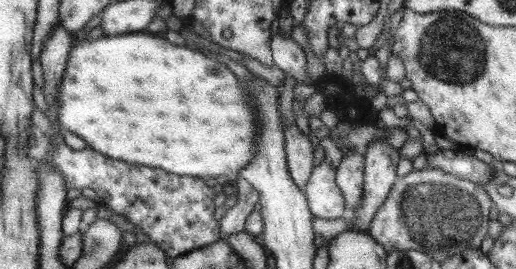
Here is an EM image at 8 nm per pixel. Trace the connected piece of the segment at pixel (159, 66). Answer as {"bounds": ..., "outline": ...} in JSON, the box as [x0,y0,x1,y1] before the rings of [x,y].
{"bounds":[57,32,257,179],"outline":[[[135,32],[121,35],[105,35],[97,39],[82,39],[72,46],[66,62],[66,69],[57,87],[57,120],[64,129],[84,139],[88,146],[111,159],[126,161],[128,164],[148,165],[158,167],[164,171],[172,171],[179,176],[218,177],[227,175],[229,179],[238,179],[238,171],[242,171],[246,161],[250,163],[255,154],[255,137],[257,136],[257,115],[253,103],[248,101],[237,75],[230,71],[223,63],[212,59],[210,55],[194,51],[188,46],[173,45],[166,38],[156,37],[149,32]]]}

